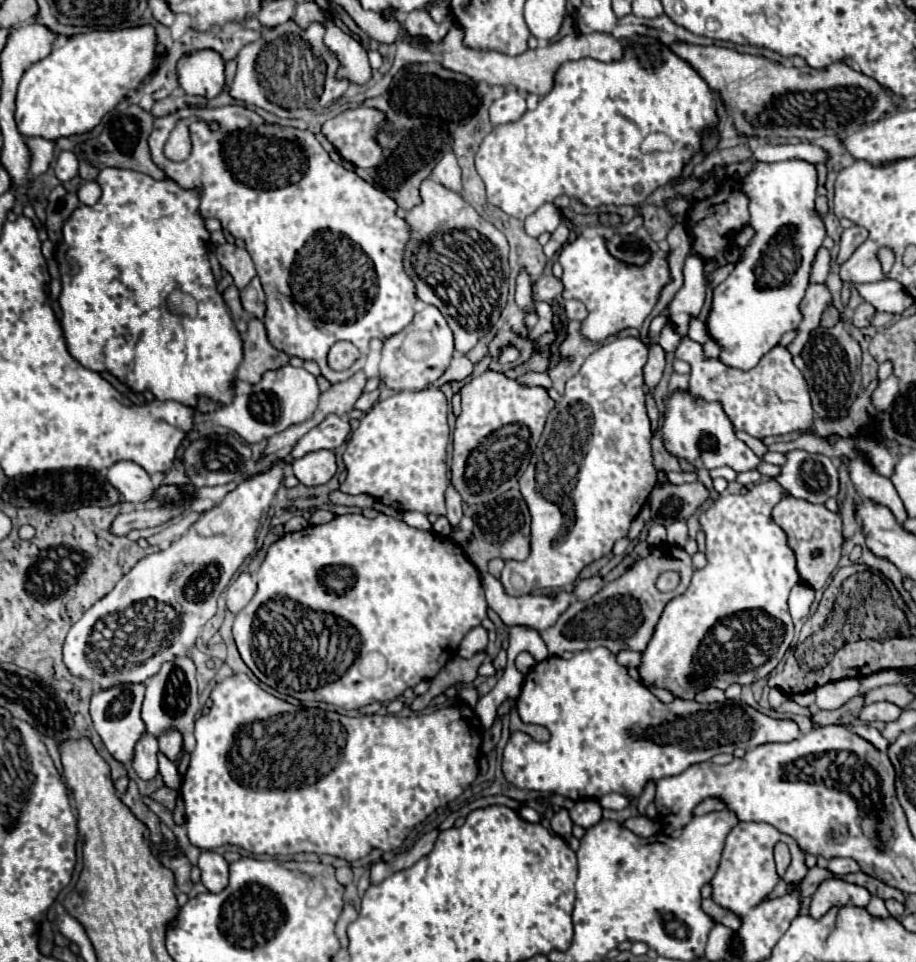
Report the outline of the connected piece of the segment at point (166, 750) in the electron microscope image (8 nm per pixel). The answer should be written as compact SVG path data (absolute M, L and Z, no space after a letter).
M170 727L166 729L160 737L158 737L158 743L160 743L160 751L170 759L174 761L176 755L182 751L182 735L178 729Z

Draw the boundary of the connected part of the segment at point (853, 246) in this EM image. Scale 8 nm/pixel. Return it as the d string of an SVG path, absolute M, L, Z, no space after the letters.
M850 227L850 229L844 229L842 237L840 237L840 251L838 251L838 257L836 257L836 263L842 265L846 259L850 259L850 255L866 241L868 237L868 231L864 227Z

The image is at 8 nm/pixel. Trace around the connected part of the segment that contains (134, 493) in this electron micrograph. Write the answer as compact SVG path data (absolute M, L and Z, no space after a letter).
M120 461L112 465L106 477L130 505L144 505L154 497L156 487L150 475L132 461Z

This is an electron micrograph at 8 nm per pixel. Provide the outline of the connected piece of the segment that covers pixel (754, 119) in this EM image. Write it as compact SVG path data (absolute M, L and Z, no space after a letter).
M672 43L668 45L672 53L680 59L690 63L702 79L708 83L710 89L716 89L730 111L734 127L738 133L746 137L760 137L760 139L776 139L776 137L798 137L798 139L818 139L832 133L844 133L852 129L860 129L866 123L878 121L884 113L892 113L892 95L886 93L874 79L856 73L844 63L832 63L826 69L812 69L812 67L784 67L760 55L746 55L734 49L718 47L716 45L692 45L688 43Z

